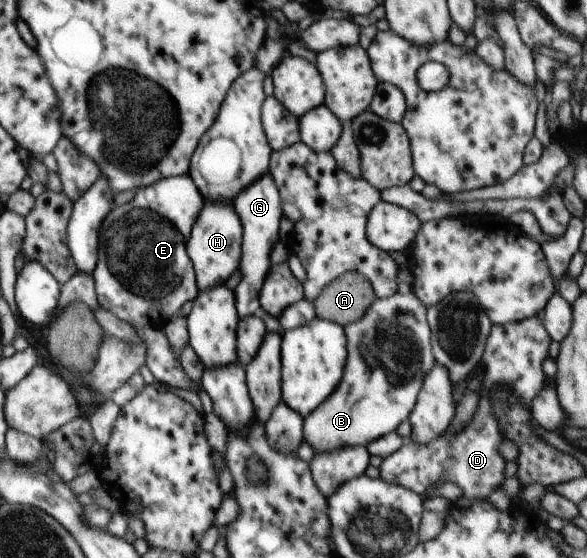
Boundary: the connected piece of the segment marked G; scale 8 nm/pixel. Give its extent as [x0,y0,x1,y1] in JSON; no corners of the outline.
[232,172,284,318]

